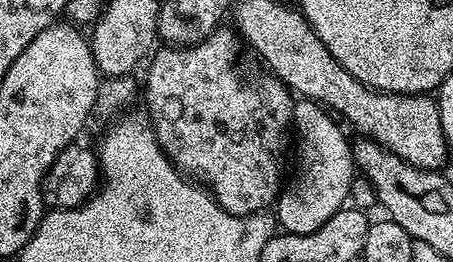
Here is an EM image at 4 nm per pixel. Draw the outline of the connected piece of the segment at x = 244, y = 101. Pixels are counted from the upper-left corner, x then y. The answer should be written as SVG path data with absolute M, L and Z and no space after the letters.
M225 28L217 29L215 34L211 34L206 40L202 40L193 46L164 48L168 50L157 49L147 63L147 66L149 65L148 79L144 82L144 88L142 84L142 94L144 90L144 98L148 101L148 114L152 117L152 119L150 119L152 131L155 132L158 144L163 148L165 156L172 161L173 166L189 179L203 184L208 193L215 198L218 205L220 205L226 213L237 214L245 218L247 214L259 214L267 211L269 207L275 203L276 199L279 198L280 191L285 185L284 157L288 154L288 138L290 142L290 135L294 130L292 125L294 95L292 91L275 76L267 76L268 78L262 79L261 82L243 82L243 80L240 79L239 72L236 71L236 57L240 54L239 48L236 47L236 42L238 43L237 35L233 33L231 29L229 29L230 31L224 29Z

